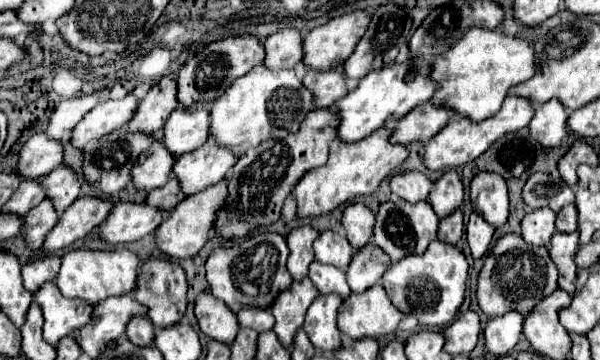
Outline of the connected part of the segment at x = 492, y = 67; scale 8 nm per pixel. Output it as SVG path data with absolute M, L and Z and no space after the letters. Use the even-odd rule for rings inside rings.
M485 27L467 31L467 35L463 35L463 39L455 47L445 51L443 55L433 57L431 61L435 67L431 77L439 83L439 89L431 97L431 103L455 109L461 115L471 117L473 121L495 115L509 89L521 81L531 79L531 75L535 75L537 71L533 43L521 37L509 37L501 29L487 31Z

